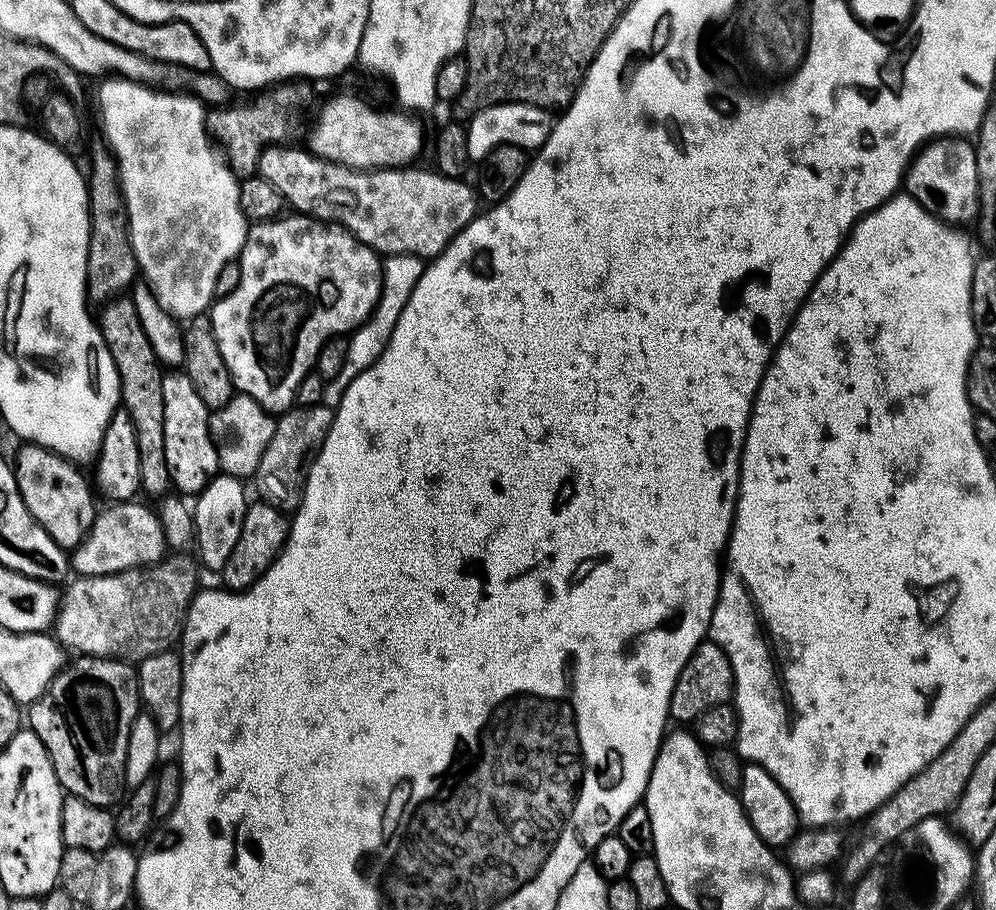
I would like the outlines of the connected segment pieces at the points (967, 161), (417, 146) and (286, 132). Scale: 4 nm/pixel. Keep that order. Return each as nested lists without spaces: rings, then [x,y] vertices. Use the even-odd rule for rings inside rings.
[[[942,136],[928,141],[908,163],[902,188],[932,216],[953,226],[964,226],[980,212],[978,169],[973,141],[959,136]]]
[[[340,92],[322,104],[319,105],[320,113],[318,108],[316,121],[313,124],[311,121],[306,136],[309,144],[307,147],[312,155],[361,170],[403,168],[419,161],[416,159],[424,148],[424,128],[415,120],[415,115],[404,110],[383,112],[382,109],[367,104],[362,97],[351,96],[348,92]]]
[[[300,78],[281,82],[253,95],[256,97],[246,101],[245,104],[232,102],[227,106],[216,106],[205,115],[204,121],[208,127],[209,137],[218,145],[228,169],[237,178],[257,175],[260,156],[268,148],[299,141],[296,139],[300,135],[300,139],[305,135],[306,120],[304,124],[304,115],[308,111],[311,113],[317,103],[312,88],[311,83]],[[312,103],[314,103],[313,108]]]

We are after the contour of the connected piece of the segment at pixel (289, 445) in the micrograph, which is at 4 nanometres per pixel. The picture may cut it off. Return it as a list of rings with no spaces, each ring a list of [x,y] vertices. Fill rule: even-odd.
[[[323,403],[309,408],[293,406],[277,419],[274,438],[270,438],[270,446],[266,446],[266,454],[262,454],[262,462],[254,477],[255,483],[260,483],[261,490],[268,495],[265,497],[276,498],[272,496],[283,494],[284,479],[287,478],[288,472],[292,476],[305,475],[305,465],[313,459],[314,453],[324,445],[324,439],[328,437],[333,415],[333,409]],[[279,456],[282,463],[289,464],[288,472],[280,465]]]

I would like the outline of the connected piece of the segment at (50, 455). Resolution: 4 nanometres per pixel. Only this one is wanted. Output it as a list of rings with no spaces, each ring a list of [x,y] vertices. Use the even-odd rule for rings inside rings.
[[[31,442],[14,459],[16,485],[26,502],[26,510],[54,538],[54,542],[65,550],[72,550],[88,536],[98,513],[98,505],[92,501],[93,485],[79,472],[77,465],[65,460],[41,444]]]

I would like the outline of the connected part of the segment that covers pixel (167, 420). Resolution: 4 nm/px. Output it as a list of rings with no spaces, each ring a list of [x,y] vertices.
[[[172,370],[165,375],[162,382],[162,398],[168,479],[177,493],[198,494],[207,486],[209,480],[217,475],[220,467],[216,447],[212,441],[212,431],[208,428],[210,410],[204,405],[202,398],[198,398],[194,382],[190,382],[190,378],[183,370]]]

